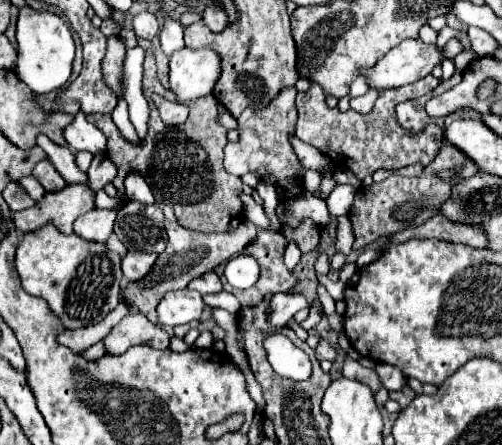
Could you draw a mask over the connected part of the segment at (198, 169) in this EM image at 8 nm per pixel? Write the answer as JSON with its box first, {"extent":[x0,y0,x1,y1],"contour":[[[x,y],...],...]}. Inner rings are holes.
{"extent":[86,96,242,232],"contour":[[[214,96],[190,102],[188,126],[166,126],[154,104],[150,104],[150,130],[148,138],[132,146],[128,144],[110,116],[88,114],[86,120],[100,128],[106,136],[106,156],[116,164],[118,178],[114,180],[116,190],[124,196],[124,178],[130,170],[138,170],[152,188],[156,202],[172,204],[176,220],[180,226],[194,232],[230,232],[242,220],[242,202],[238,192],[242,190],[242,180],[224,170],[224,146],[228,144],[228,130],[218,124],[218,104]]]}

